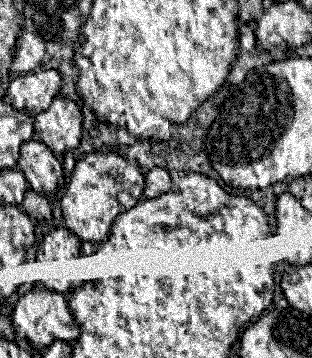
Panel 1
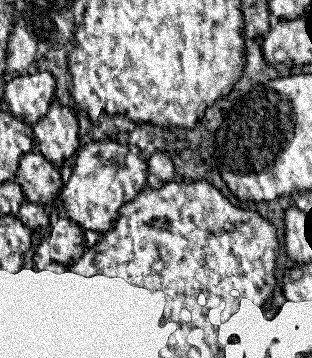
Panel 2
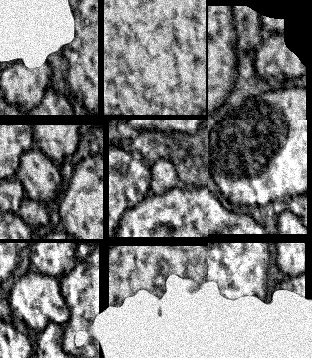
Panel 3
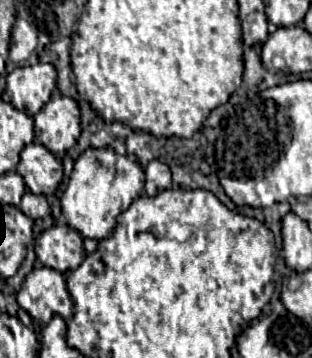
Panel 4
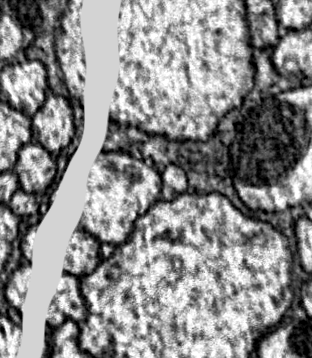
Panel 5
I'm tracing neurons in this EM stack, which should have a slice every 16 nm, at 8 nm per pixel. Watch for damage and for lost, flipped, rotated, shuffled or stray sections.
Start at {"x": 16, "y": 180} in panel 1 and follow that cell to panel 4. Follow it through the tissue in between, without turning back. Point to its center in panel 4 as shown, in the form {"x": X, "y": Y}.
{"x": 6, "y": 189}

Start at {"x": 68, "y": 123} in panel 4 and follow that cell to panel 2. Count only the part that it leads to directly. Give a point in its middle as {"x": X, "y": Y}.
{"x": 55, "y": 136}

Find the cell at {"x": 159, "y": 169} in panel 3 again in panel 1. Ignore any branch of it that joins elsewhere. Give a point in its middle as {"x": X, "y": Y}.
{"x": 158, "y": 181}

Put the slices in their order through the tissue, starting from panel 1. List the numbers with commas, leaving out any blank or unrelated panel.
1, 3, 2, 5, 4

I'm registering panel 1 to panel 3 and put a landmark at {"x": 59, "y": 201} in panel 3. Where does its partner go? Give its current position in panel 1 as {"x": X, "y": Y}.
{"x": 61, "y": 195}

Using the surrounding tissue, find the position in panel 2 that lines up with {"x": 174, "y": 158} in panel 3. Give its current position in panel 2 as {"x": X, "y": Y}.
{"x": 171, "y": 152}

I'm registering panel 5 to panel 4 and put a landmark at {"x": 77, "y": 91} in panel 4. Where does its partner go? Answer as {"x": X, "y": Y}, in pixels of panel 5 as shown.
{"x": 67, "y": 88}

